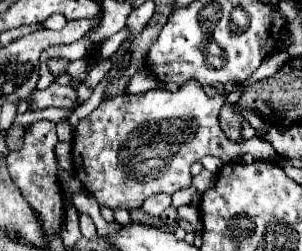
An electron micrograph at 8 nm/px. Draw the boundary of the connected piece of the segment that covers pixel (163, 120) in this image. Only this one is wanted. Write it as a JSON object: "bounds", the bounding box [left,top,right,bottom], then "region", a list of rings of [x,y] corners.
{"bounds":[73,79,277,209],"region":[[[195,79],[183,83],[177,91],[151,89],[141,95],[119,95],[101,101],[101,105],[77,125],[73,139],[73,165],[85,191],[91,193],[103,207],[137,209],[153,193],[173,195],[175,191],[191,187],[191,165],[207,155],[218,157],[223,164],[234,162],[247,153],[252,154],[256,160],[275,160],[277,152],[269,143],[257,137],[240,143],[227,139],[227,135],[219,127],[219,111],[223,103],[225,95],[215,93],[213,97],[209,97]]]}

